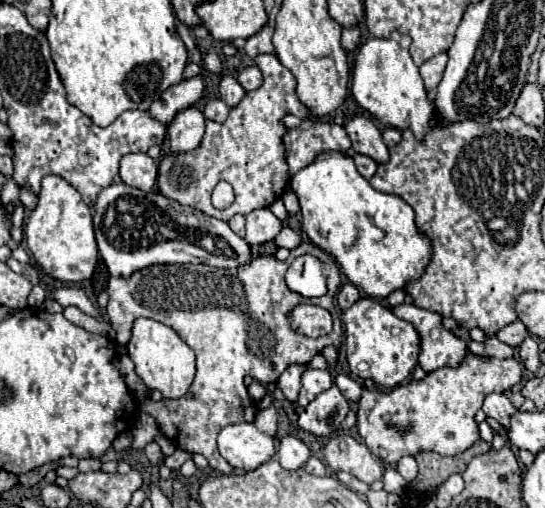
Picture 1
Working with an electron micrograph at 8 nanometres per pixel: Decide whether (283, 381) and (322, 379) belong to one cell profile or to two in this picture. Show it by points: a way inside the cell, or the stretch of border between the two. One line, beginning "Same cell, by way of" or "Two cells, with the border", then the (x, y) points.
Two cells, with the border (295, 403), (298, 401), (299, 393), (301, 390), (302, 374), (307, 370), (307, 367)

